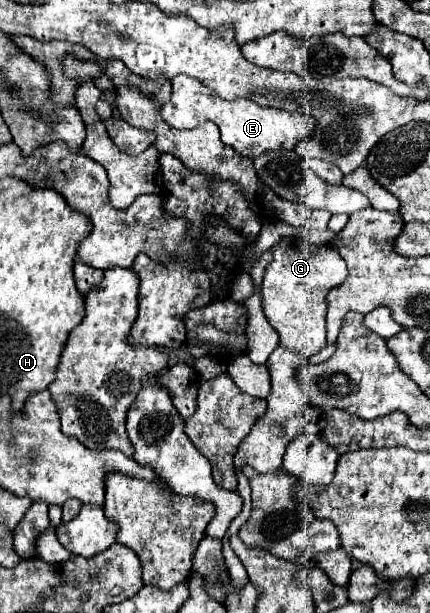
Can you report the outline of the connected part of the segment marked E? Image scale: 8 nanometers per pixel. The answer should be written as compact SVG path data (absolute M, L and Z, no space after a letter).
M179 74L171 80L173 92L171 100L167 104L161 104L161 116L175 128L195 128L207 120L215 122L221 130L223 144L231 146L239 154L247 158L257 158L267 150L291 150L301 140L305 140L311 134L311 128L315 126L313 118L301 112L287 112L279 108L267 108L259 106L257 102L251 102L249 98L235 98L225 100L219 98L219 94L213 94L213 90L207 90L203 82L197 78L191 78L187 74Z

